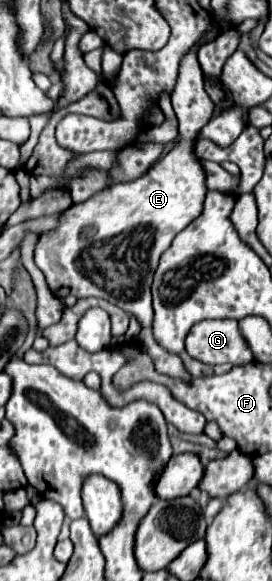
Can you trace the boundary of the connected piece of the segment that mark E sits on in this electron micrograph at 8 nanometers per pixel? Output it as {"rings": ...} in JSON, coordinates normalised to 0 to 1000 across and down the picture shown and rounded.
{"rings":[[[787,38],[721,83],[706,83],[662,107],[662,131],[632,155],[632,182],[654,203],[654,251],[515,303],[515,310],[419,317],[412,324],[353,330],[331,344],[228,361],[206,392],[140,410],[125,451],[154,465],[191,509],[221,520],[257,506],[287,513],[382,513],[434,523],[449,534],[471,534],[522,565],[559,565],[566,534],[551,489],[581,444],[625,423],[632,410],[735,372],[757,337],[750,296],[713,269],[706,244],[735,220],[772,207],[794,182],[750,155],[750,124],[728,110],[728,86],[743,76],[801,65],[809,55],[824,55],[824,41]]]}

